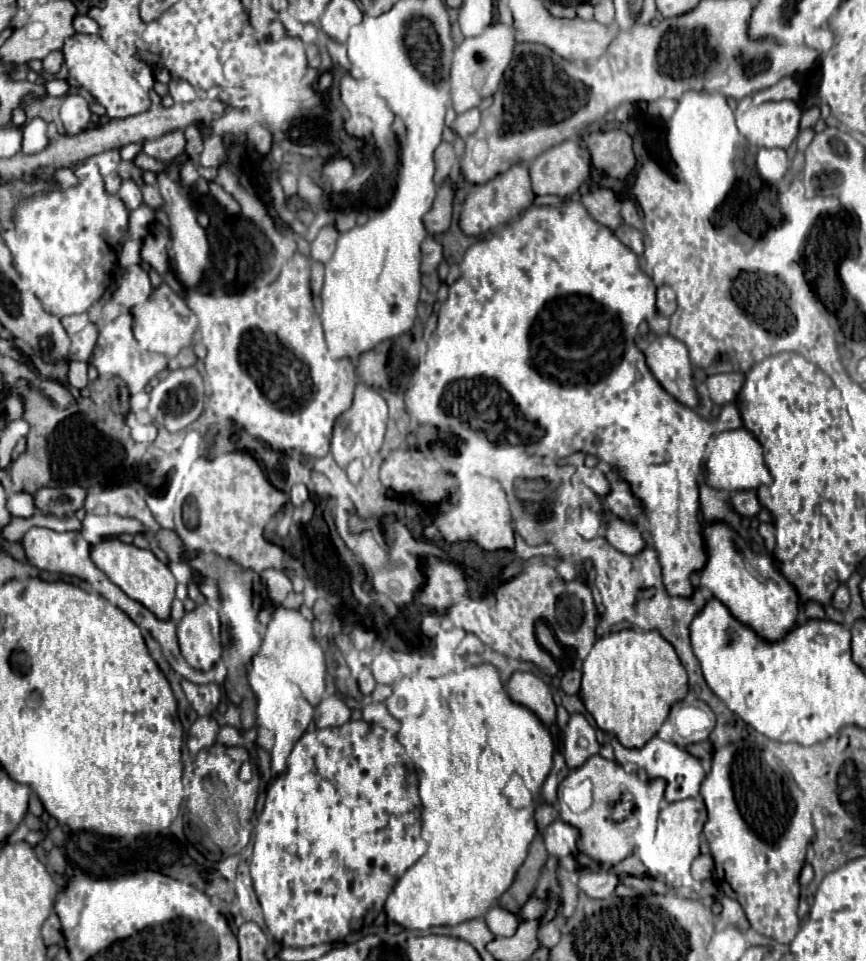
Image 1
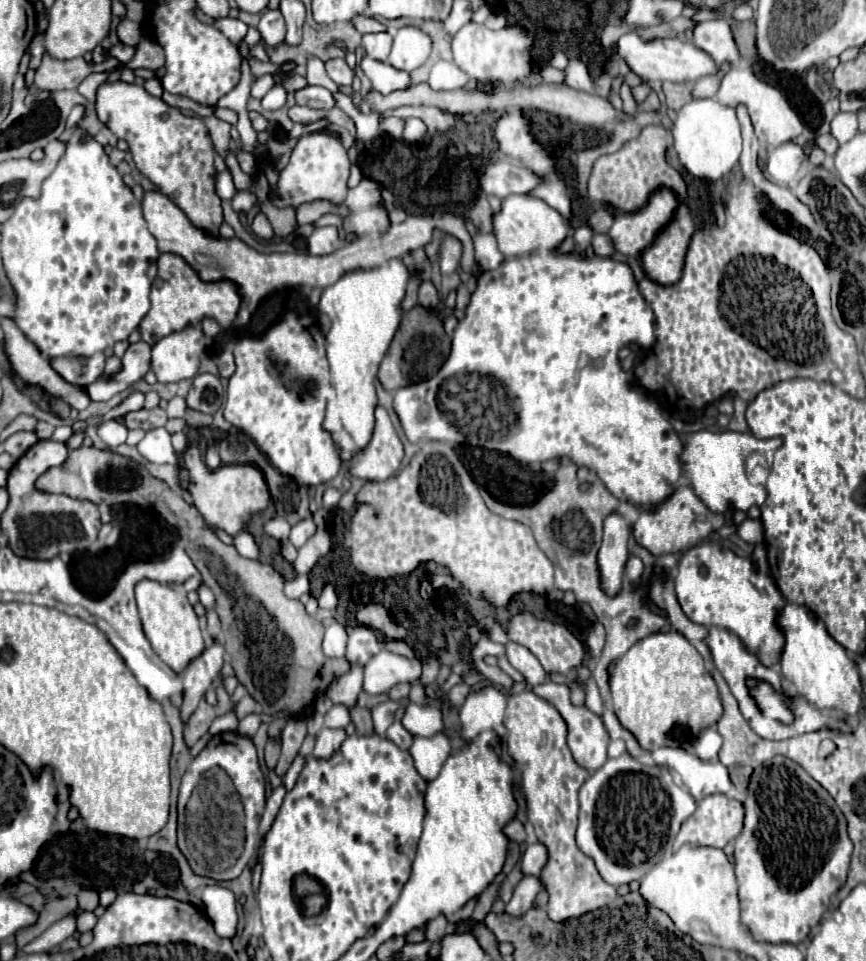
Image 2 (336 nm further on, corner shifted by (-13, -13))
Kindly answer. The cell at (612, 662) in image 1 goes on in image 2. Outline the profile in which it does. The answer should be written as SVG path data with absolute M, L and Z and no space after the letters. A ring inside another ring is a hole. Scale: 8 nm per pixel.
M673 630L639 640L619 658L619 662L611 668L611 696L619 722L635 734L643 750L657 750L661 746L689 750L697 736L705 728L717 724L723 714L717 684L705 666L705 658L689 640L685 640L685 636Z

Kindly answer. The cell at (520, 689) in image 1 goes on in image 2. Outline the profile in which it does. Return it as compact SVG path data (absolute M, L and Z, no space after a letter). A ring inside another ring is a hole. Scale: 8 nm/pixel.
M523 690L521 694L507 698L505 728L509 732L507 752L521 770L527 820L533 824L533 832L539 844L543 844L549 852L549 860L539 874L539 880L549 894L545 908L549 918L553 922L563 922L613 902L617 888L601 880L593 860L589 860L589 856L585 856L575 844L579 812L577 792L589 778L589 772L581 768L569 752L565 720L549 702L535 696L531 690Z

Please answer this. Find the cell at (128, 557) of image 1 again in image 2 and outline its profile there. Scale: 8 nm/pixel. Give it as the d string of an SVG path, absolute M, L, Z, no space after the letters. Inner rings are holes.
M141 580L135 586L135 598L137 598L137 606L139 606L139 618L143 624L143 632L149 640L153 652L173 672L181 674L205 650L203 634L201 634L193 606L175 588L161 584L161 582L153 582L153 580Z

